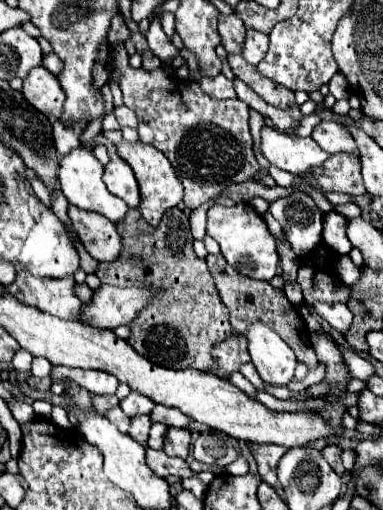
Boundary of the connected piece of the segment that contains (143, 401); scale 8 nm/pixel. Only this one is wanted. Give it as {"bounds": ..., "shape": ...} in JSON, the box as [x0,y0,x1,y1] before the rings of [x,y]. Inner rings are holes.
{"bounds":[121,390,155,418],"shape":[[[133,390],[125,400],[121,400],[121,408],[129,418],[133,418],[139,414],[151,414],[151,410],[155,408],[155,402],[151,402],[151,398],[147,398],[145,394],[139,394]]]}

